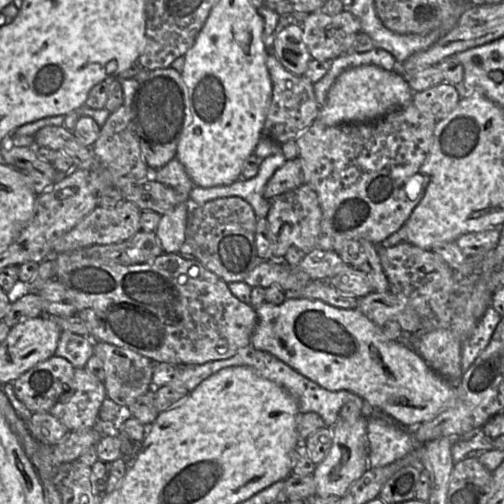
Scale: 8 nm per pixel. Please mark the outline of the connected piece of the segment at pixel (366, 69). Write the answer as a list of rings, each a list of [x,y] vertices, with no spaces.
[[[375,65],[351,68],[337,77],[317,119],[327,126],[371,122],[405,108],[412,103],[413,94],[405,77],[397,71],[387,71]]]

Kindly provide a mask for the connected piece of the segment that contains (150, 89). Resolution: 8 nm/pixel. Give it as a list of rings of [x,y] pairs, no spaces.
[[[172,67],[148,71],[138,87],[131,104],[131,121],[133,131],[138,139],[142,157],[150,170],[158,170],[175,158],[177,145],[184,128],[191,121],[188,89],[181,74]]]

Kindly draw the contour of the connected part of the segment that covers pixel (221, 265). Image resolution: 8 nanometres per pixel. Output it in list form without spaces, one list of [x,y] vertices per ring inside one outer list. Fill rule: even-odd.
[[[217,198],[192,206],[185,242],[192,247],[195,259],[225,283],[244,282],[261,261],[255,246],[256,222],[253,208],[242,198]]]

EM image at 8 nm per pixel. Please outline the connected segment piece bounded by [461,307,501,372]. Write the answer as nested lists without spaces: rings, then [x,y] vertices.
[[[489,307],[477,323],[471,335],[462,343],[462,372],[473,364],[476,358],[488,346],[492,335],[501,320],[501,315]]]

